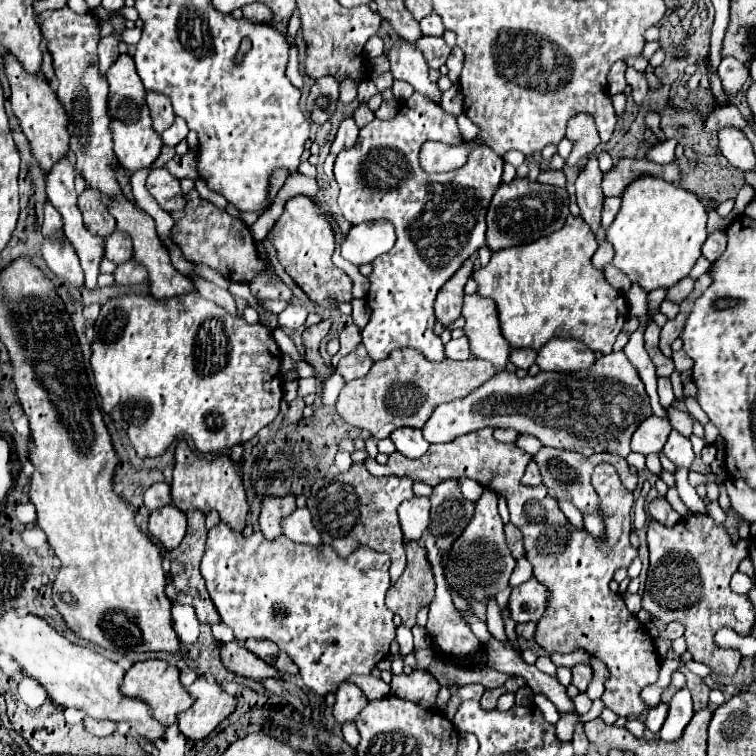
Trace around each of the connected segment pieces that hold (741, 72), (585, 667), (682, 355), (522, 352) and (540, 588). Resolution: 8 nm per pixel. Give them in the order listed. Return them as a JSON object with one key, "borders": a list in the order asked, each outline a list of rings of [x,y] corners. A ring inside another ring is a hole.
{"borders":[[[[724,57],[718,65],[718,75],[722,79],[722,87],[726,91],[726,97],[730,99],[742,89],[744,81],[748,79],[750,73],[748,73],[748,67],[742,61],[738,61],[734,57]]],[[[580,663],[580,665],[574,665],[574,667],[572,667],[572,683],[574,683],[582,693],[586,691],[590,679],[592,679],[592,669],[590,669],[588,663]]],[[[684,350],[673,351],[672,360],[674,362],[675,369],[682,373],[690,370],[693,367],[693,360],[688,357]]],[[[514,349],[512,353],[510,353],[510,361],[516,365],[516,367],[520,367],[520,369],[528,369],[530,365],[534,365],[536,363],[536,351],[532,351],[532,349]]],[[[530,579],[524,585],[512,589],[510,595],[510,613],[516,623],[528,623],[528,621],[540,621],[546,611],[548,601],[548,589],[538,581]]]]}

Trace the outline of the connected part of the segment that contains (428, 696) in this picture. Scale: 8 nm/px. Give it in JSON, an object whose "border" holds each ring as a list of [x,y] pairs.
{"border":[[[412,671],[410,675],[394,675],[392,677],[392,695],[400,699],[408,699],[420,703],[422,707],[434,707],[440,683],[428,671]]]}

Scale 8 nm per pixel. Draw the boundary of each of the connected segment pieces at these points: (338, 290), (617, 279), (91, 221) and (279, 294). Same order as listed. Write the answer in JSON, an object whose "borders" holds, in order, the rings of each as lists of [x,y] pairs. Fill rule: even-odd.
{"borders":[[[[296,195],[286,203],[282,217],[276,221],[268,239],[276,245],[278,261],[288,271],[288,275],[304,289],[304,293],[318,305],[334,309],[340,303],[352,301],[352,281],[332,263],[334,253],[334,233],[330,223],[318,213],[308,197]]],[[[613,265],[606,266],[603,273],[608,283],[616,290],[626,293],[630,289],[630,279]]],[[[86,189],[78,197],[78,207],[84,217],[84,227],[88,227],[88,231],[92,231],[94,235],[100,235],[102,239],[106,239],[116,229],[116,219],[110,215],[108,207],[104,207],[96,191]]],[[[262,275],[262,279],[254,279],[250,283],[250,291],[254,297],[262,299],[262,301],[270,300],[286,300],[290,301],[293,296],[291,289],[287,285],[282,285],[280,281],[274,283],[268,277]]]]}

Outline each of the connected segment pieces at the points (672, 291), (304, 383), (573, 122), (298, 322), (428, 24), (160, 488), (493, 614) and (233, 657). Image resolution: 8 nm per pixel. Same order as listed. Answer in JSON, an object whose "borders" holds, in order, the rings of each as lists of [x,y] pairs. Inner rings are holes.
{"borders":[[[[684,277],[684,279],[680,279],[680,283],[676,283],[676,287],[668,289],[666,299],[674,301],[674,303],[682,303],[690,295],[692,287],[694,287],[694,279],[692,277]]],[[[314,377],[310,379],[298,379],[298,397],[306,397],[308,393],[316,393],[318,381]]],[[[574,115],[568,121],[568,131],[566,137],[570,141],[574,141],[574,149],[570,153],[570,157],[566,159],[566,165],[573,166],[586,155],[590,155],[598,145],[600,145],[600,137],[598,131],[594,127],[594,119],[592,115]]],[[[288,305],[280,315],[278,315],[278,323],[280,327],[286,327],[286,329],[298,329],[304,325],[306,321],[306,315],[308,311],[304,307],[298,307],[298,305]]],[[[430,13],[428,17],[424,17],[424,19],[420,21],[420,27],[422,27],[422,33],[424,33],[424,35],[436,35],[436,37],[440,37],[440,35],[444,33],[442,19],[440,19],[440,15],[436,15],[436,13]]],[[[154,483],[146,493],[144,493],[144,507],[148,511],[160,509],[170,503],[170,485],[168,483]]],[[[490,599],[487,602],[487,627],[489,632],[498,640],[505,641],[507,636],[504,630],[504,622],[501,618],[500,613],[498,613],[498,605],[494,599]]],[[[236,641],[220,643],[218,649],[220,649],[222,665],[230,673],[236,673],[242,677],[252,677],[256,681],[260,681],[264,677],[278,677],[278,671],[274,667],[264,663],[260,657],[256,657],[254,653],[250,653],[246,647],[238,645]]]]}

